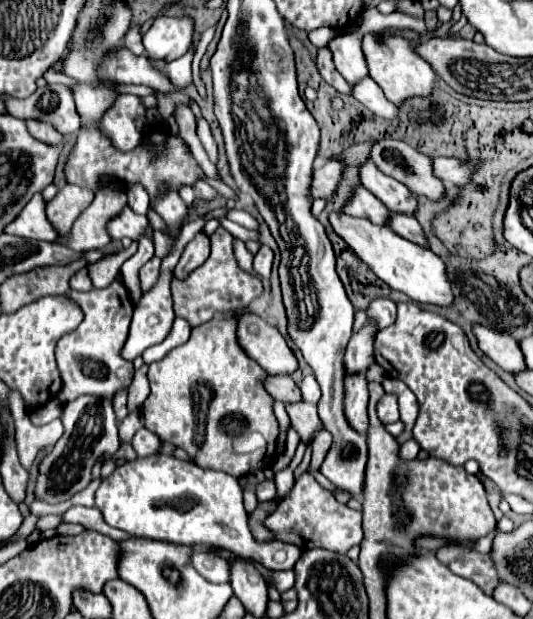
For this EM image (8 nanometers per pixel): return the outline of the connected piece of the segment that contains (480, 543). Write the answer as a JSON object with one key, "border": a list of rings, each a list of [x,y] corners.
{"border":[[[498,526],[494,528],[488,535],[478,539],[475,544],[473,545],[473,549],[477,550],[478,552],[488,554],[491,549],[492,541],[498,531]]]}

